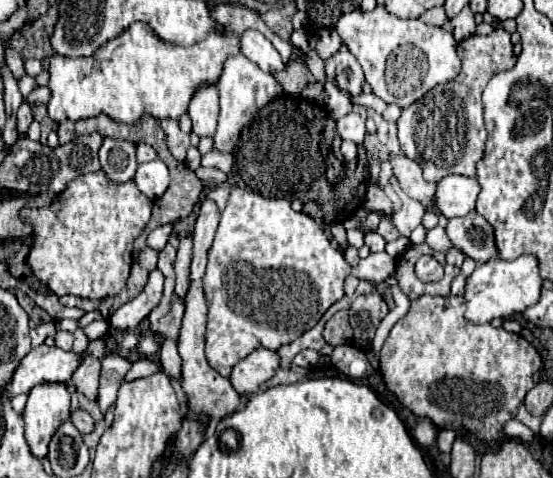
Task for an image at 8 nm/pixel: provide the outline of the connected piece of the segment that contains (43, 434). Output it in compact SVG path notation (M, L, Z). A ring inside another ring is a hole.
M41 383L29 391L29 399L23 411L25 439L33 455L47 455L49 439L53 431L65 423L71 415L71 393L65 383Z

